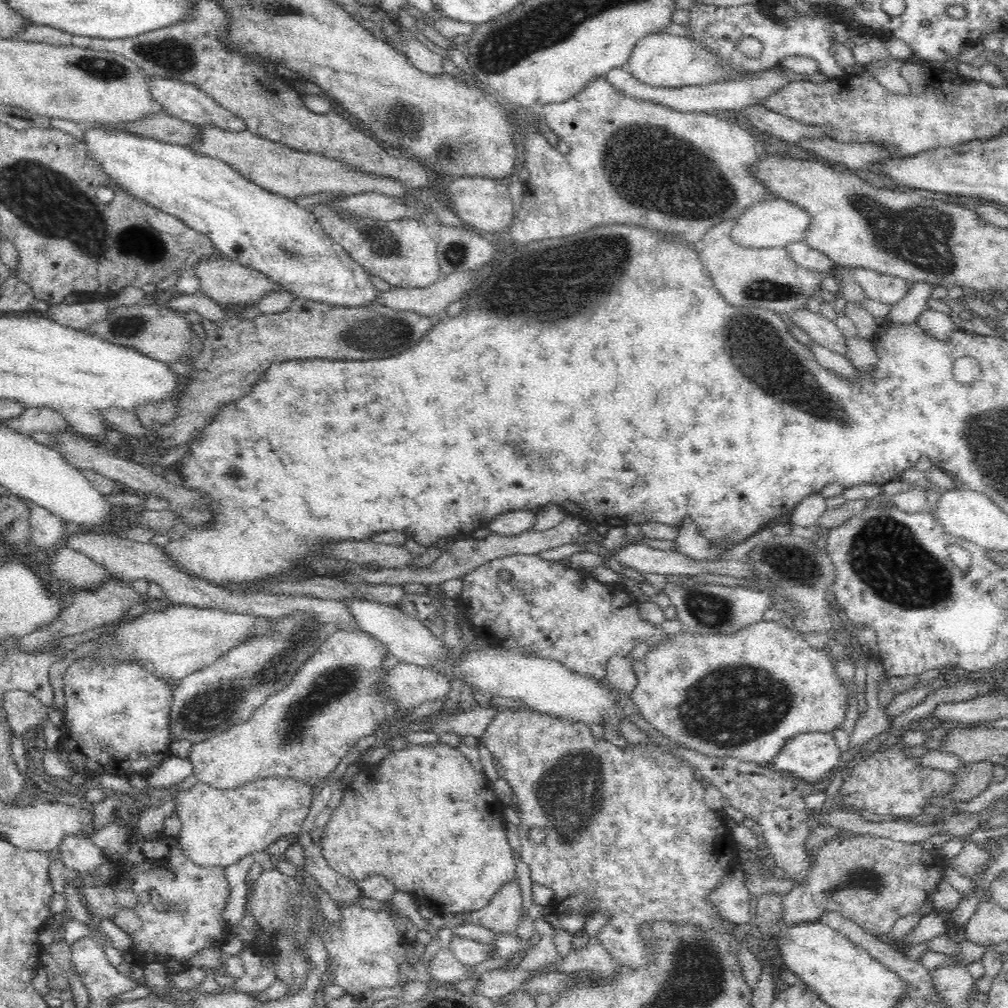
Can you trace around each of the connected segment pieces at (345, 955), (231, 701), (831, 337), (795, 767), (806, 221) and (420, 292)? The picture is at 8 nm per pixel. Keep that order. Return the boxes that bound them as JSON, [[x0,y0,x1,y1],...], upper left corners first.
[[323,905,407,1000],[168,612,326,743],[786,306,848,357],[771,731,840,782],[732,199,810,251],[377,271,480,321]]

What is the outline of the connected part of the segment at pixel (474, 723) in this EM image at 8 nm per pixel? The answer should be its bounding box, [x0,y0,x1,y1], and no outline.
[427,704,497,738]

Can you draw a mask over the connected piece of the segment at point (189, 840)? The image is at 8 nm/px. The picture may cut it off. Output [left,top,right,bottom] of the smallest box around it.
[174,777,314,867]

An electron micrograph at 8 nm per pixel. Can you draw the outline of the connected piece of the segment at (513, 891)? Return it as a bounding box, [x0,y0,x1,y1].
[429,878,522,936]

